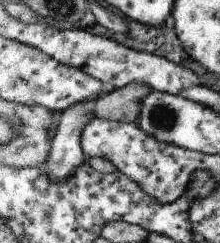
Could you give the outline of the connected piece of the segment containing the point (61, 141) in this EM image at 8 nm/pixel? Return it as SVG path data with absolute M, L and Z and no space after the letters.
M87 102L76 103L59 116L52 156L45 169L57 183L68 180L78 167L86 163L83 136L87 126L97 117L95 108L94 111L87 109Z

